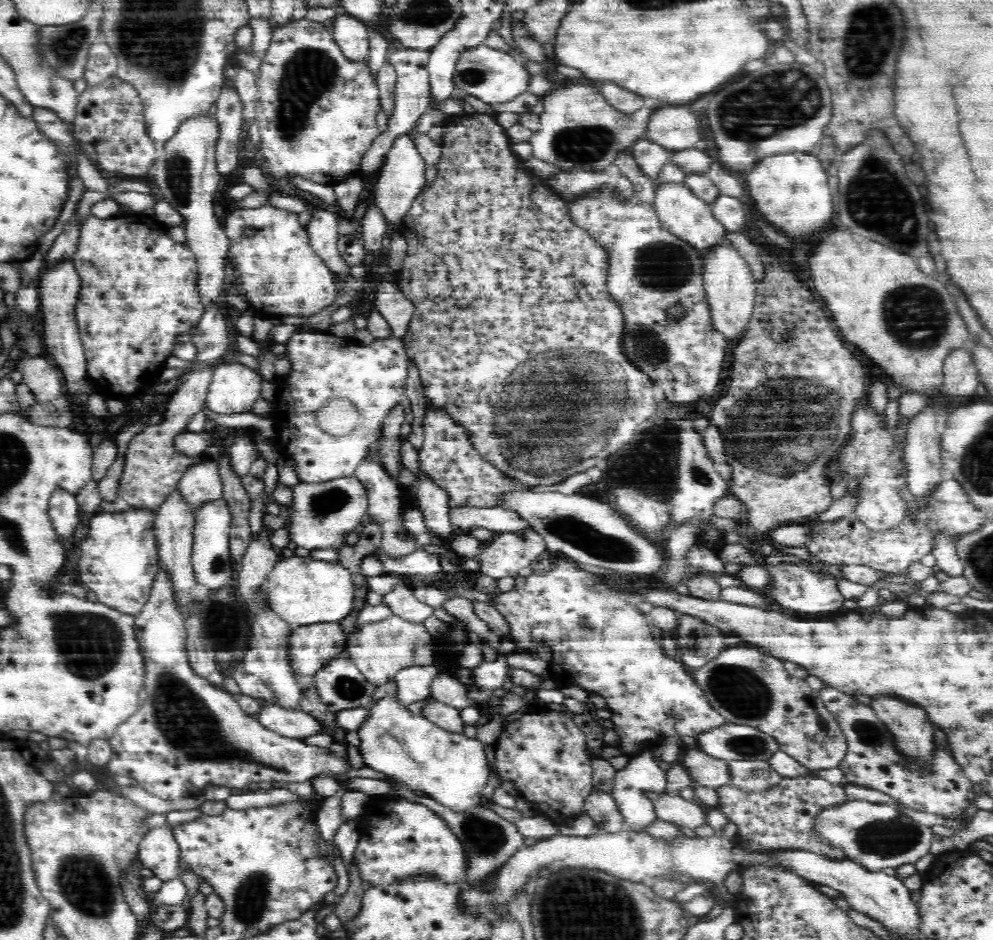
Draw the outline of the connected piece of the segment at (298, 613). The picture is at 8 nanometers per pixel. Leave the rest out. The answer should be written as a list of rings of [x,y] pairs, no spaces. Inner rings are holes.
[[[294,554],[276,562],[266,579],[269,605],[291,626],[339,623],[354,608],[352,575],[339,562],[329,563]]]

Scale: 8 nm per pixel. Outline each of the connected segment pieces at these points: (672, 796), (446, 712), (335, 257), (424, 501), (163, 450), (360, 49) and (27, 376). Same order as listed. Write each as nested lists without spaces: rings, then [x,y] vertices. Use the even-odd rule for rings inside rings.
[[[668,792],[655,801],[659,819],[668,820],[682,828],[700,828],[706,824],[706,812],[693,801],[682,798],[679,793]]]
[[[430,694],[418,700],[422,703],[420,715],[426,720],[438,725],[444,730],[463,732],[463,722],[460,720],[459,709],[444,704],[441,697]]]
[[[311,206],[310,208],[312,209],[310,222],[304,227],[304,231],[308,235],[308,243],[316,251],[316,254],[322,257],[328,268],[332,272],[338,273],[343,281],[350,269],[340,259],[338,249],[336,249],[341,217],[334,214],[332,210],[326,210],[327,208],[320,208],[320,210]]]
[[[418,475],[419,489],[417,506],[422,511],[423,523],[437,541],[454,534],[450,516],[451,510],[446,502],[446,495],[436,485]]]
[[[213,367],[188,372],[172,393],[167,404],[168,410],[164,413],[164,420],[160,420],[162,424],[148,426],[131,439],[125,453],[124,468],[118,480],[118,500],[114,504],[104,503],[103,511],[155,513],[160,505],[175,493],[178,481],[188,469],[196,465],[210,464],[210,458],[206,455],[188,455],[178,450],[175,438],[187,430],[192,417],[200,412],[207,402]]]
[[[337,12],[331,26],[336,44],[352,60],[364,60],[368,57],[369,30],[357,17],[348,12]]]
[[[43,355],[20,362],[17,370],[22,374],[22,384],[28,385],[40,403],[49,402],[63,394],[59,371]]]

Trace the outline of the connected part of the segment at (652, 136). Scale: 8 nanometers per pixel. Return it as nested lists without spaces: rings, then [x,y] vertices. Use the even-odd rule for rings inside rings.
[[[660,106],[650,114],[642,140],[672,153],[694,147],[701,140],[700,134],[696,117],[688,106]]]

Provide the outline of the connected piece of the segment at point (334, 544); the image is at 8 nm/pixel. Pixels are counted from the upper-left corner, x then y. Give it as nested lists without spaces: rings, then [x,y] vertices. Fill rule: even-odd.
[[[353,474],[346,477],[322,480],[322,482],[299,481],[292,487],[292,498],[287,517],[288,536],[297,546],[310,551],[330,549],[338,552],[346,546],[346,536],[354,529],[367,513],[368,499],[366,489],[360,479]]]

